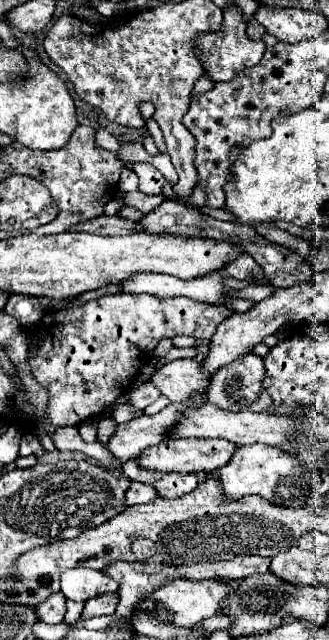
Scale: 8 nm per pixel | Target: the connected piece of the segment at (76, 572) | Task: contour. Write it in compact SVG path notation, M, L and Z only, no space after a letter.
M72 568L62 574L62 584L60 584L62 594L68 600L74 602L86 602L90 598L116 592L118 584L110 576L102 574L100 570L90 570L90 568Z

